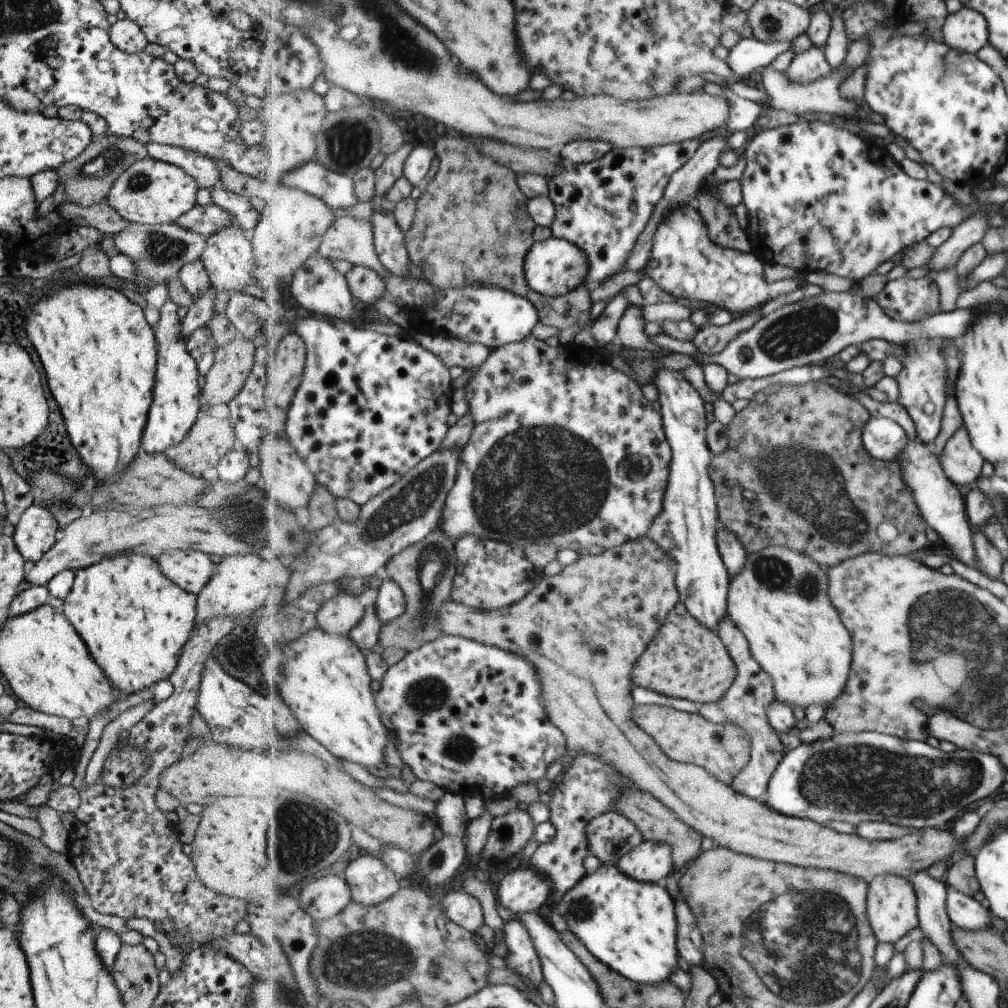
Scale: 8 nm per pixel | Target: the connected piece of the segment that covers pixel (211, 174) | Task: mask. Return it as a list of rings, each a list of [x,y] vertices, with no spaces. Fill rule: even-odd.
[[[149,143],[144,147],[146,154],[151,158],[178,166],[186,172],[193,178],[199,189],[212,188],[220,184],[219,173],[217,173],[213,159],[193,154],[181,147],[158,145],[157,143]]]

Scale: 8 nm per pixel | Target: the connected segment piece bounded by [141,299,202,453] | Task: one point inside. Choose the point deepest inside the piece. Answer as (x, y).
(175, 397)

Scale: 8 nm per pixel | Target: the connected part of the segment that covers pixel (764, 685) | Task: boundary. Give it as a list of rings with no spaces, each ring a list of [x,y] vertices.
[[[727,616],[720,625],[718,635],[723,639],[738,667],[738,676],[734,685],[727,691],[721,701],[700,705],[699,712],[711,722],[718,725],[737,725],[749,736],[752,743],[751,762],[735,777],[732,786],[741,794],[751,798],[763,798],[768,792],[770,778],[778,770],[779,764],[787,753],[787,748],[779,740],[776,730],[769,720],[768,707],[778,700],[774,689],[774,678],[762,668],[759,661],[752,654],[750,642],[743,631]]]

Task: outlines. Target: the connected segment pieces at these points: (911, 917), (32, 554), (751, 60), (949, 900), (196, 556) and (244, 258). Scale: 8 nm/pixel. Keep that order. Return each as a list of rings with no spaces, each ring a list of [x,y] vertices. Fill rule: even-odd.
[[[879,875],[868,883],[867,910],[879,942],[897,942],[909,930],[919,927],[918,895],[914,884],[904,876]]]
[[[41,505],[28,506],[13,525],[12,539],[24,561],[36,563],[60,534],[56,520]]]
[[[757,37],[742,38],[728,51],[726,62],[732,68],[733,79],[749,78],[753,72],[769,66],[783,52],[791,50],[791,41],[763,42]]]
[[[946,887],[944,905],[953,927],[957,926],[964,931],[991,930],[994,922],[993,913],[971,897],[957,892],[954,888]]]
[[[173,549],[154,558],[158,569],[190,595],[196,595],[211,576],[214,564],[201,551]]]
[[[236,224],[223,227],[206,238],[206,245],[200,256],[207,278],[216,291],[241,293],[254,280],[253,255],[248,234]]]

